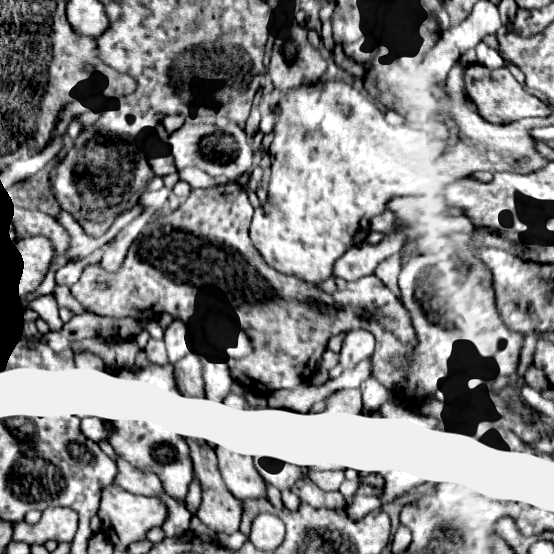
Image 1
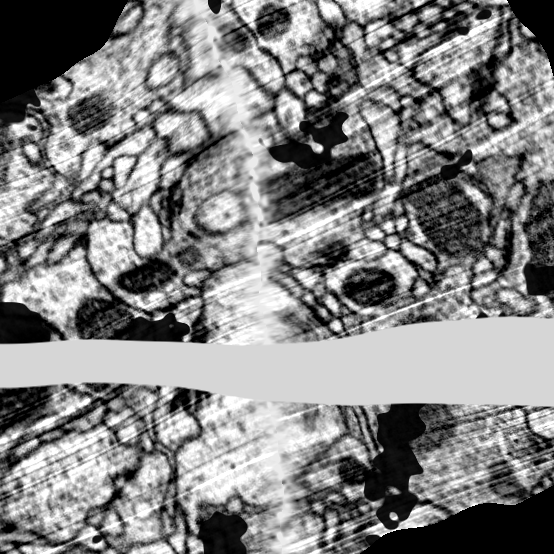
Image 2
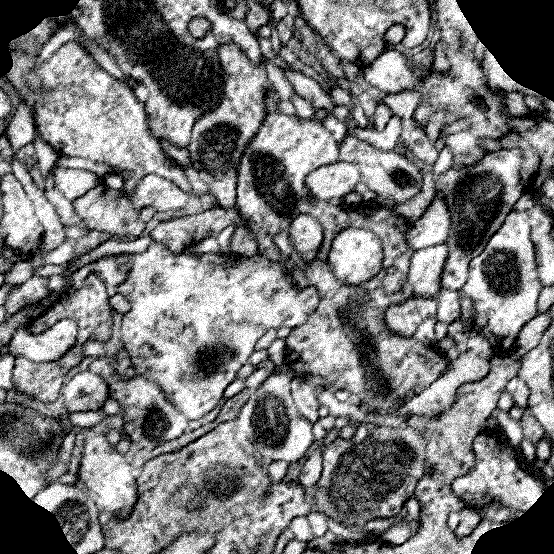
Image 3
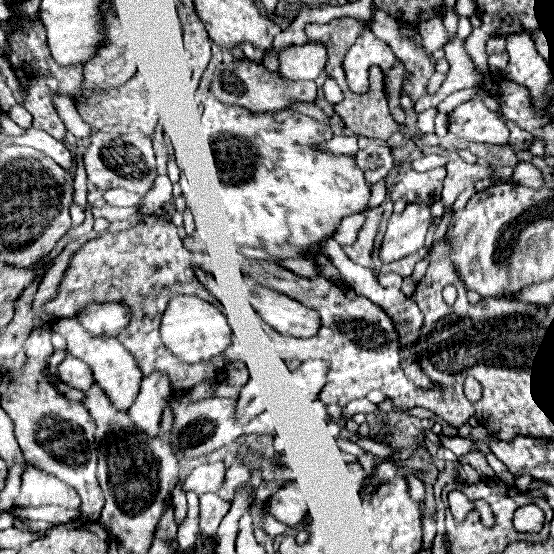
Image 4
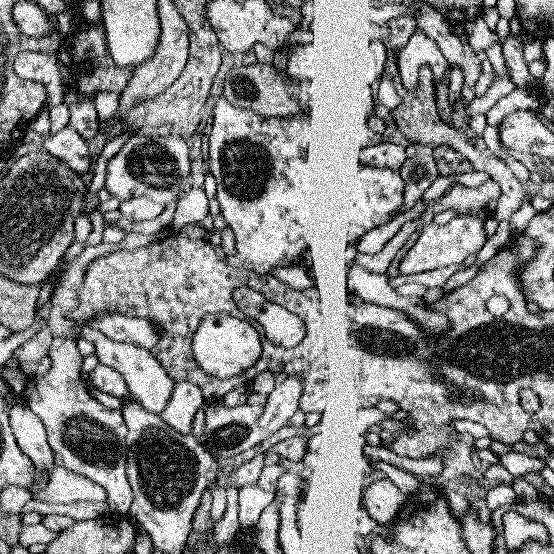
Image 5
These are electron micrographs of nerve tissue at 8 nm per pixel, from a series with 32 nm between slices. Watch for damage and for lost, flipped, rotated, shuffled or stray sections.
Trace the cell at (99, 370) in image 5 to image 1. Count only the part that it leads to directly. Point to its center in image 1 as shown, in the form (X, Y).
(156, 351)

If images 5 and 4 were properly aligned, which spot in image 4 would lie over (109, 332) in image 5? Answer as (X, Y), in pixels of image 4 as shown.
(83, 321)

